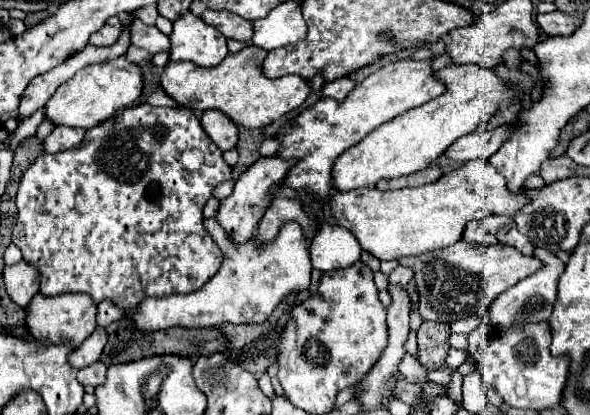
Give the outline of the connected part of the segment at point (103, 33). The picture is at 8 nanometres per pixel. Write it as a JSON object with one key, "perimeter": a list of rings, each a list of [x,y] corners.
{"perimeter":[[[113,16],[105,22],[105,26],[101,30],[91,34],[89,44],[93,44],[93,46],[111,46],[119,38],[119,32],[121,32],[121,20],[117,16]]]}

